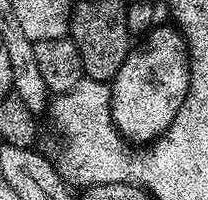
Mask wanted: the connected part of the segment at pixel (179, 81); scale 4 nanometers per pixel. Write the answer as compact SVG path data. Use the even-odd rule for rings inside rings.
M159 23L147 32L143 44L131 47L124 58L124 66L115 74L110 84L110 114L118 132L134 146L145 146L157 141L168 126L178 119L178 111L190 89L190 52L186 40L173 23Z

